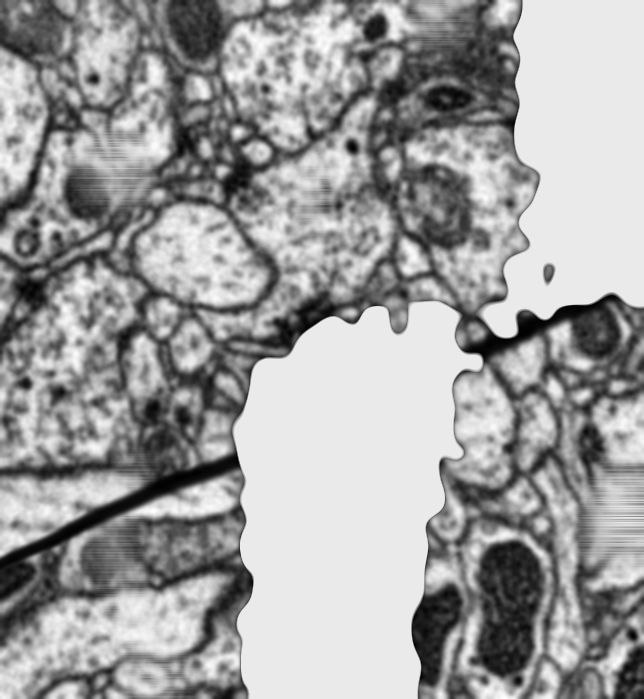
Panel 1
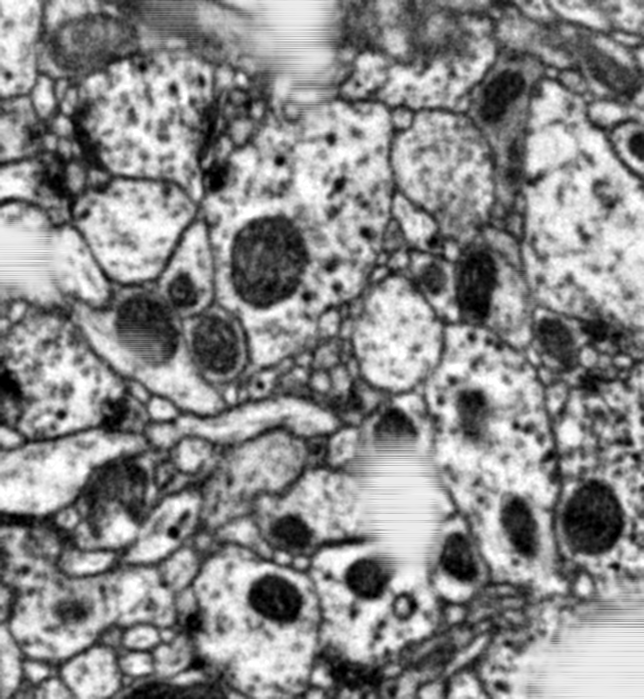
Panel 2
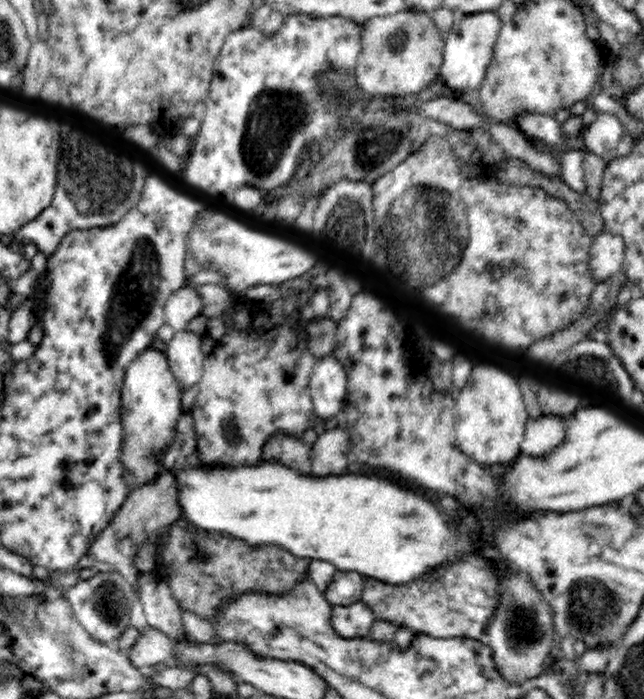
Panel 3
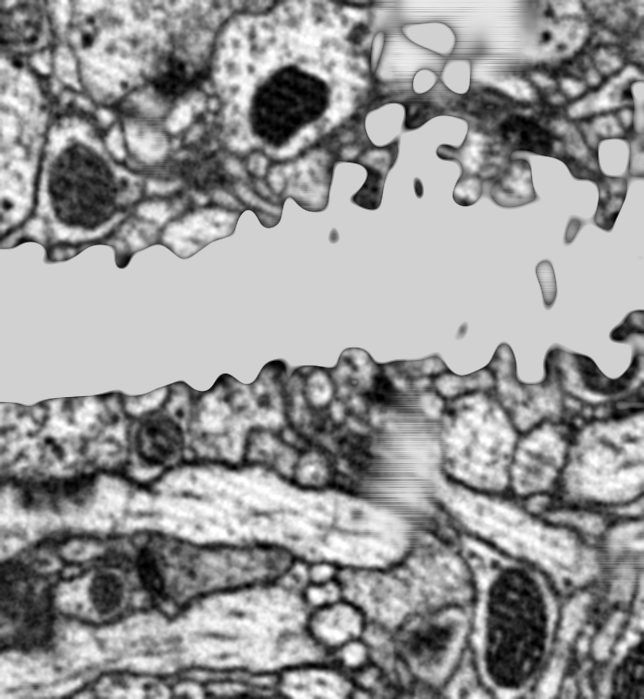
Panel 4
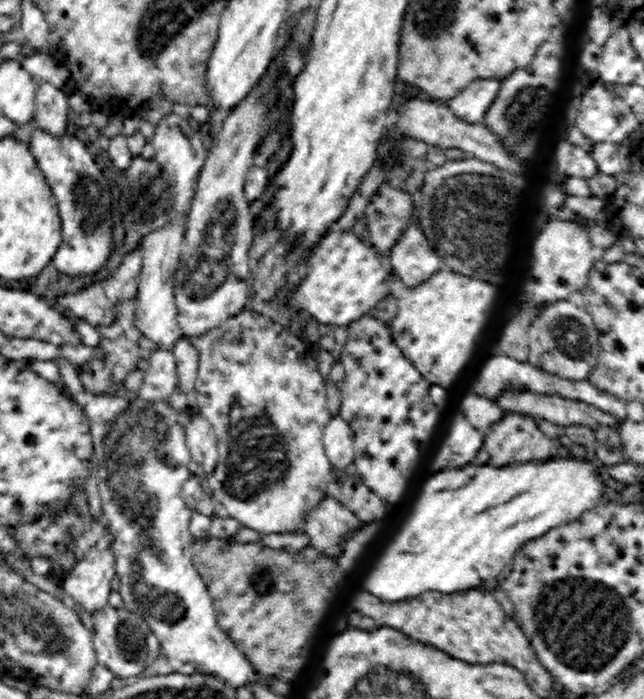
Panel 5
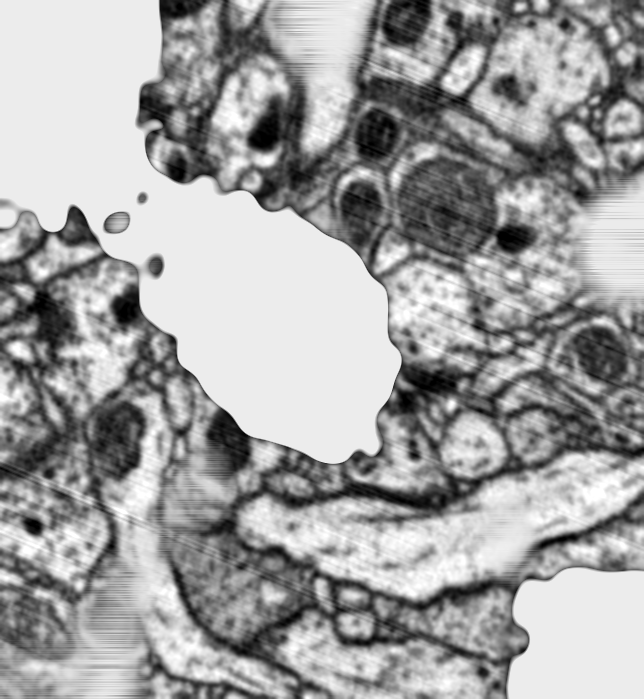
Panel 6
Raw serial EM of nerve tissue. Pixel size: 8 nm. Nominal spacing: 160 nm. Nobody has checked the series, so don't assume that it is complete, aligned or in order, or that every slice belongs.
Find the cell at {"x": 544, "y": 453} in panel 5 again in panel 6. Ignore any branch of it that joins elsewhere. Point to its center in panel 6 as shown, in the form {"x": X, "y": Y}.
{"x": 535, "y": 436}

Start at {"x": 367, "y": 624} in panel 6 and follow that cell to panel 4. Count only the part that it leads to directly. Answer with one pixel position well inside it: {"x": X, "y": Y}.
{"x": 340, "y": 623}

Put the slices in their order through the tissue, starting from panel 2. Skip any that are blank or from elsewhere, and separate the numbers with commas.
2, 1, 4, 3, 6, 5

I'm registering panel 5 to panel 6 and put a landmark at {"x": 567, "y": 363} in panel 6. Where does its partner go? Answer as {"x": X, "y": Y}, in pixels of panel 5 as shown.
{"x": 540, "y": 352}

